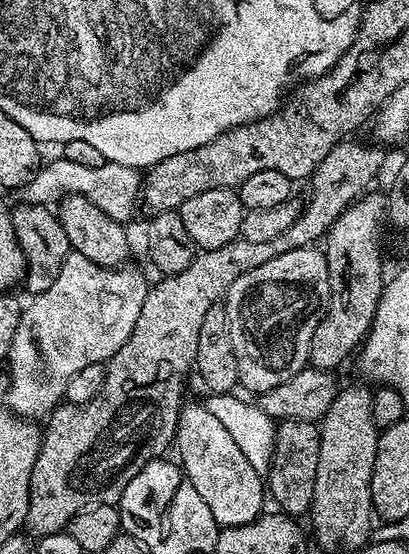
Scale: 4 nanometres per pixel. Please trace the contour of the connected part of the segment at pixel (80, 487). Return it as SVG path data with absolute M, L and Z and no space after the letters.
M356 138L342 140L336 144L334 150L330 150L330 154L326 154L326 158L322 158L320 165L312 172L310 177L310 185L312 184L312 201L310 201L309 204L305 203L303 207L301 207L294 226L290 226L290 230L282 230L282 234L278 238L274 238L270 242L250 242L243 238L237 238L231 240L226 246L218 246L209 252L201 251L192 259L190 266L186 266L186 270L182 270L173 276L164 276L160 278L157 284L155 281L155 283L149 287L148 293L146 294L146 302L142 302L142 314L138 318L138 322L134 322L134 330L130 334L130 338L126 338L122 350L118 350L118 354L114 354L112 359L107 361L106 382L102 386L98 398L94 398L89 404L69 404L67 402L61 402L52 409L50 415L47 417L46 423L48 423L48 425L46 423L43 425L38 458L34 462L34 470L30 474L30 502L28 503L26 528L27 531L30 530L33 532L33 537L39 538L46 534L65 531L68 523L74 518L74 514L78 514L82 510L86 510L95 504L119 505L120 495L126 490L130 478L134 478L134 474L138 474L138 470L142 470L142 466L146 466L152 460L161 459L161 457L167 453L164 451L166 451L168 447L169 449L173 447L177 432L176 427L179 422L180 407L182 405L180 395L184 392L184 375L190 372L190 369L195 365L196 355L198 354L198 330L202 330L202 321L206 318L206 310L210 310L210 306L217 304L221 297L227 293L228 287L230 287L243 272L249 272L252 268L262 266L262 262L270 262L270 258L274 258L283 252L306 248L323 241L332 228L332 223L335 222L355 200L360 199L361 196L369 191L368 183L379 174L380 167L384 164L384 156L379 152L381 149L379 147L376 148L371 148L368 144L359 144Z

